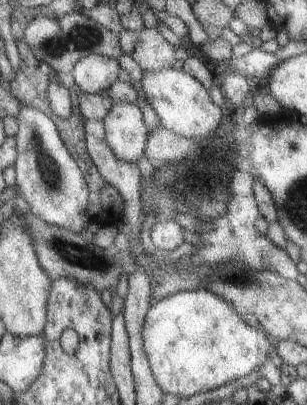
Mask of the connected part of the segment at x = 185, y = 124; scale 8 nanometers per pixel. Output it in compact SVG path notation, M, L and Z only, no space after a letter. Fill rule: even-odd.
M169 68L160 72L143 73L140 83L165 129L192 140L212 141L224 115L222 109L212 100L210 89L206 89L198 79L182 70Z

